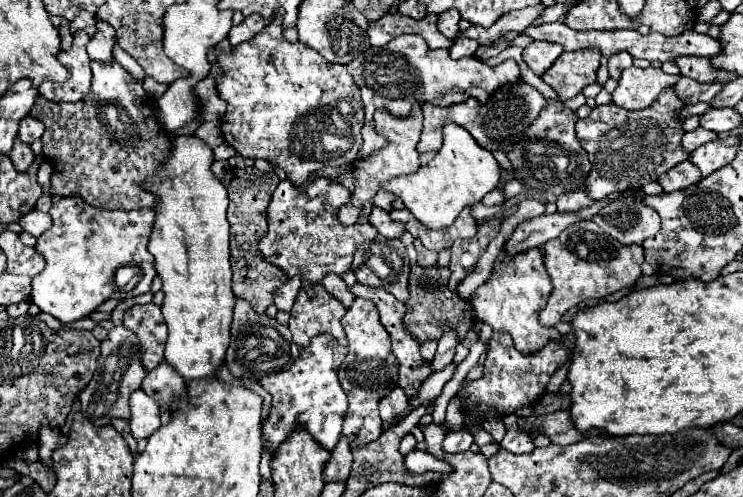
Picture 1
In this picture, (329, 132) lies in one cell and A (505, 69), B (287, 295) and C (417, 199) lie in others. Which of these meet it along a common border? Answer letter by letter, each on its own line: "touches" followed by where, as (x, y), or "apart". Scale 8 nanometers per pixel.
A: touches (363, 107)
B: apart
C: apart

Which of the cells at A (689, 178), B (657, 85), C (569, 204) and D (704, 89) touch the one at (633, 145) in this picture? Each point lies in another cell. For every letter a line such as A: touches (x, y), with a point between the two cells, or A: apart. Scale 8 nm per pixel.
A: touches (671, 168)
B: touches (642, 108)
C: touches (587, 196)
D: touches (678, 96)

